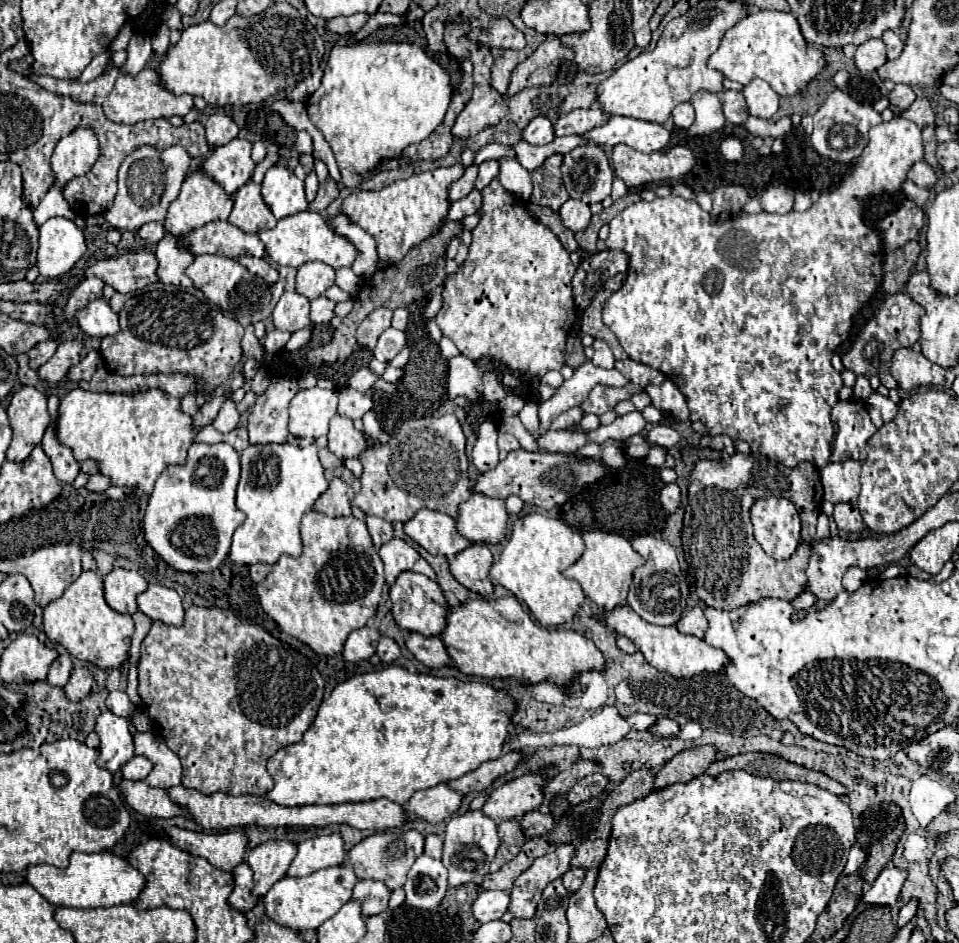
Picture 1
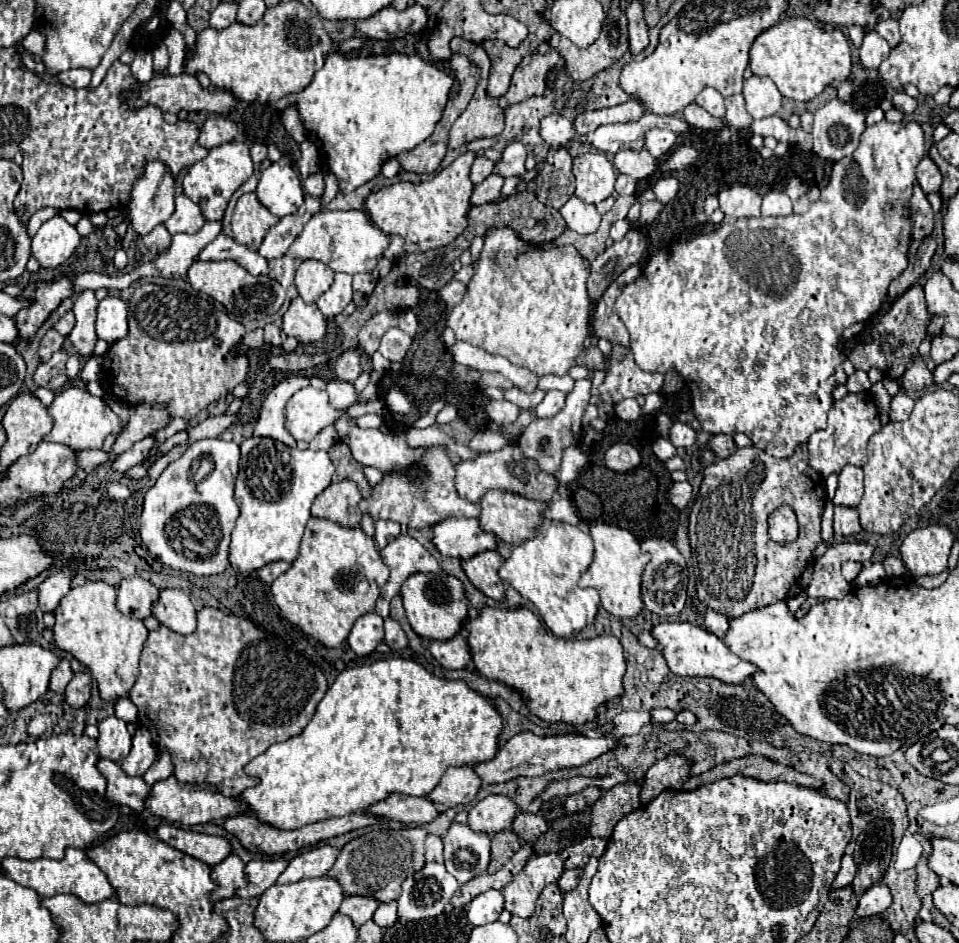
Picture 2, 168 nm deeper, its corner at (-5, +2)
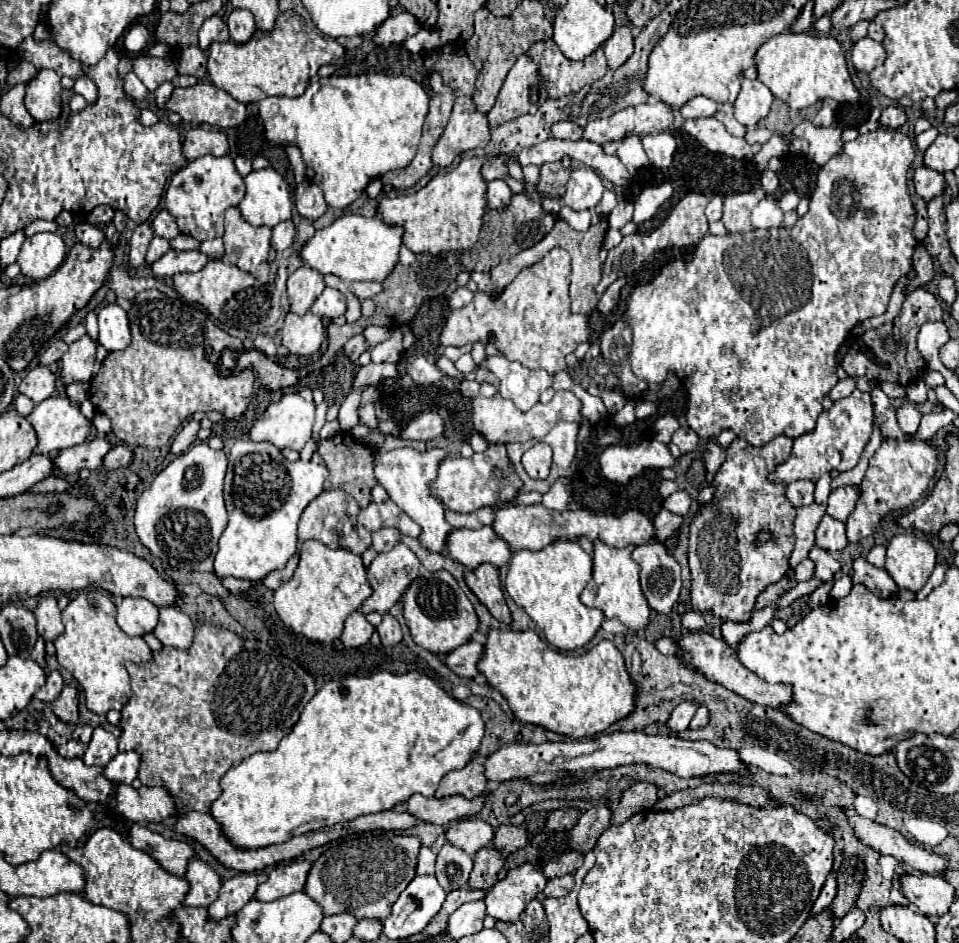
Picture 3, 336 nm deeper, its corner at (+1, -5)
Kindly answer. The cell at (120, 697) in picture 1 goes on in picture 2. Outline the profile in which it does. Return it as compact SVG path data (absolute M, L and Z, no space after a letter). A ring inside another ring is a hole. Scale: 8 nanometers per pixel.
M121 697L115 703L115 715L127 723L137 723L137 707L129 697Z

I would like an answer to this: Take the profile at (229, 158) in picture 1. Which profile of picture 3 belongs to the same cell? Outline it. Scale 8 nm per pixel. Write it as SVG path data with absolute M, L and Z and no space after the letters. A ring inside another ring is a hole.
M201 156L181 168L165 192L165 210L175 216L179 230L199 242L223 236L223 214L231 206L239 206L245 196L243 178L237 174L229 156Z

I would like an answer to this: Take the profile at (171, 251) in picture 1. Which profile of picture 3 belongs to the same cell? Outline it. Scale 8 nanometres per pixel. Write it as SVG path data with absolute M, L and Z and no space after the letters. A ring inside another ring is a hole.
M187 234L175 236L175 240L171 240L169 244L173 250L195 250L195 248L199 248L199 242Z

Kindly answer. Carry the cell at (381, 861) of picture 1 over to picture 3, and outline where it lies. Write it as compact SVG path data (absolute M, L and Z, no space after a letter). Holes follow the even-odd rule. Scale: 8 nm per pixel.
M369 832L339 840L339 844L331 844L331 848L313 862L303 892L321 904L325 916L351 912L357 920L369 918L383 922L391 914L395 896L399 896L399 892L407 888L407 880L415 876L419 848L421 842L415 836L381 838L381 834Z

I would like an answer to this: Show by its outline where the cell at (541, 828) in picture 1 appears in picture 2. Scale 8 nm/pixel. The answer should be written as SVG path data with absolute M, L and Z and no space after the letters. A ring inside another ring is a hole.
M517 813L513 821L513 831L523 841L537 841L547 831L547 821L543 815L535 813Z

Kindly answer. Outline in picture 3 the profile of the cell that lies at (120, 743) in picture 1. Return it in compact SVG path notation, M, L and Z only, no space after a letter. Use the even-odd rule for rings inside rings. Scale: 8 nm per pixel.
M97 726L93 730L91 742L87 744L87 750L85 750L82 760L88 766L103 768L117 752L119 752L117 750L117 738L111 732L107 732L105 728Z

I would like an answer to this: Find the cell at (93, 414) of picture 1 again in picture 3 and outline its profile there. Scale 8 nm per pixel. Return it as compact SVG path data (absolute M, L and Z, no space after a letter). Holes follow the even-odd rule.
M51 396L39 402L27 420L37 432L35 454L53 454L83 444L91 426L79 408L63 396Z

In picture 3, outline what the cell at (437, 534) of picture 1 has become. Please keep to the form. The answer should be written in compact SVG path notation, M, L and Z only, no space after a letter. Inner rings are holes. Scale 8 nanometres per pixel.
M483 526L479 530L461 528L449 534L447 552L453 560L463 566L475 570L479 564L489 562L493 566L505 566L511 558L509 544L495 534L491 526Z

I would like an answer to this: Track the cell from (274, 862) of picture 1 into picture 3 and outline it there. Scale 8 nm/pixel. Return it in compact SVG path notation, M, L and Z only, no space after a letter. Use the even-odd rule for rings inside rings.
M263 872L237 874L233 878L225 880L223 888L219 890L217 900L213 904L209 904L209 908L207 908L209 918L221 920L221 918L227 918L227 916L239 912L239 908L243 908L255 896L257 886L265 880L267 880L267 874L263 874Z

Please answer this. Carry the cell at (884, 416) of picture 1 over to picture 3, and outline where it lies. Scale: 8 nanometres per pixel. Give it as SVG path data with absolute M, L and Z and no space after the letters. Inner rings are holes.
M907 402L905 406L901 406L901 408L897 410L897 420L899 420L899 428L901 428L905 434L915 434L917 428L919 428L921 412Z

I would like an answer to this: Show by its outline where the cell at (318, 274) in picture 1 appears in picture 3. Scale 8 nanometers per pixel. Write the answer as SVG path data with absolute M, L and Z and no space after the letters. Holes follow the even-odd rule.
M301 266L299 270L295 270L287 280L287 296L291 302L291 312L303 316L311 308L315 298L323 292L323 288L325 288L323 276L313 268Z

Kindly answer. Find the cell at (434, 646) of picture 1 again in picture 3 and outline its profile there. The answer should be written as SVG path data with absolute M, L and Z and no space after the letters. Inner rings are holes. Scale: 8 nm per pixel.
M475 640L455 648L451 654L445 656L445 664L459 676L465 676L465 678L475 678L479 674L477 670L477 662L481 660L483 656L483 646L477 644Z

